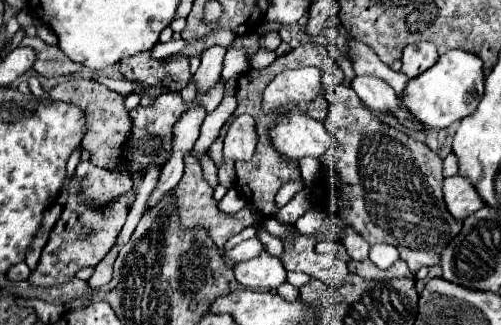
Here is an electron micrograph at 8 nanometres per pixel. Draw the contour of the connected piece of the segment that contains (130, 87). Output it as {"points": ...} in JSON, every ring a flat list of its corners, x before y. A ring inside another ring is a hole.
{"points":[[95,77,95,81,103,83,105,87,117,91,117,93,129,93,135,89,141,89,139,83,127,83,127,79,111,79,111,77]]}

